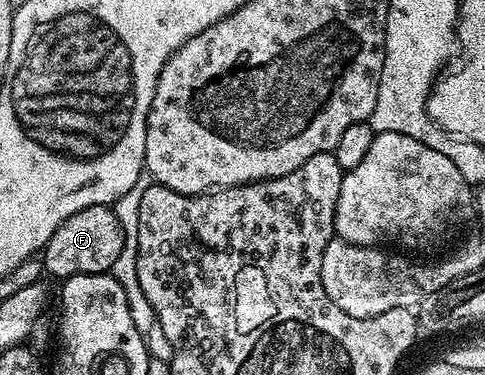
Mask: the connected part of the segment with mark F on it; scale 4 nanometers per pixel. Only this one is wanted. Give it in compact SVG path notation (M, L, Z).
M94 205L85 207L85 211L69 215L69 219L65 219L65 223L53 231L49 243L41 251L41 258L43 257L44 267L58 279L90 273L111 273L124 243L125 235L114 208Z

